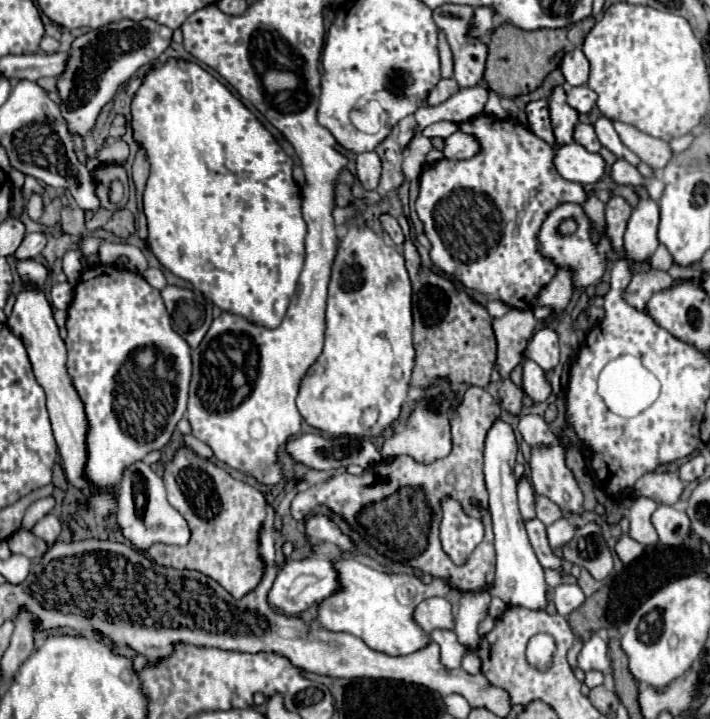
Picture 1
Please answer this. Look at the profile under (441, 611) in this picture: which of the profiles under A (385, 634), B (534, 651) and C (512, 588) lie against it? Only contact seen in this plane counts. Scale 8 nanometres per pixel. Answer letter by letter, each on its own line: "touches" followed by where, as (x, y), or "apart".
A: touches (416, 606)
B: apart
C: apart

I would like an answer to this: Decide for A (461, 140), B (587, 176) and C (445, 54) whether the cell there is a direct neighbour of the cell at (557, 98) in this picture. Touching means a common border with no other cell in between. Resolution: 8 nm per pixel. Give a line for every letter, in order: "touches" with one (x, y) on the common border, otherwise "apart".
A: apart
B: touches (564, 143)
C: apart

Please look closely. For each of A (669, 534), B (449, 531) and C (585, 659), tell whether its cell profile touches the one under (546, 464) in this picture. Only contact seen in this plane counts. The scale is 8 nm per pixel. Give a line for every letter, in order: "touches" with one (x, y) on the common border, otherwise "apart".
A: apart
B: apart
C: apart

